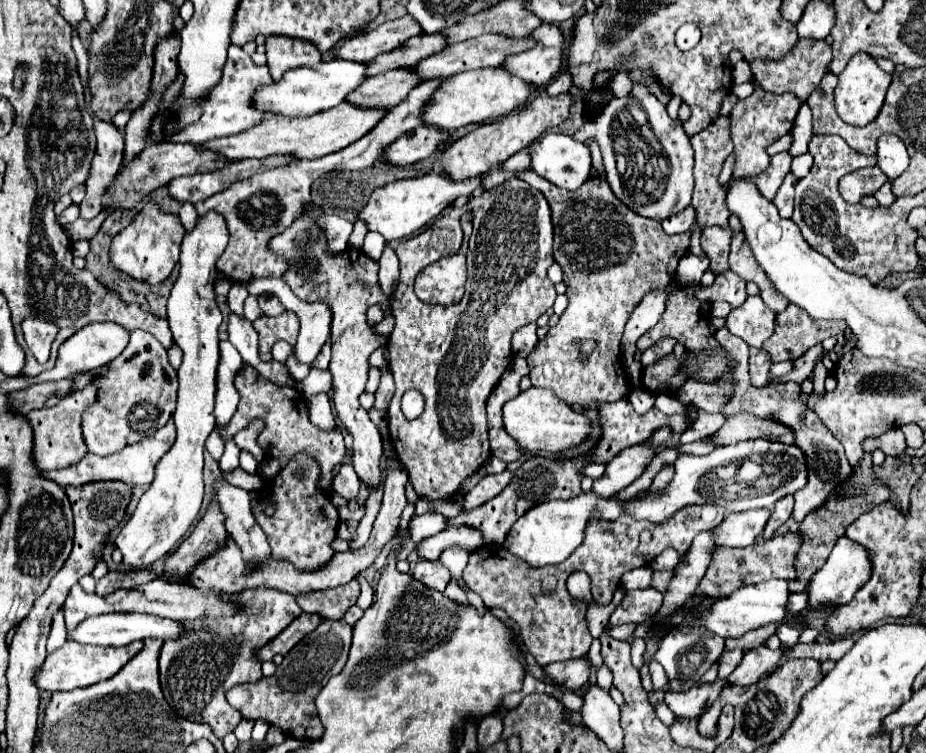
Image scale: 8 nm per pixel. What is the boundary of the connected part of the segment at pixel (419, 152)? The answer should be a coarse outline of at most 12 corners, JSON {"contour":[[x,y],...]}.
{"contour":[[420,125],[384,149],[382,159],[406,167],[428,159],[440,129]]}

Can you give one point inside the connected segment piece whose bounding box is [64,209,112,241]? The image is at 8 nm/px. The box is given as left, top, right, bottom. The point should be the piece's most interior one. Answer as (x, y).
(79, 229)

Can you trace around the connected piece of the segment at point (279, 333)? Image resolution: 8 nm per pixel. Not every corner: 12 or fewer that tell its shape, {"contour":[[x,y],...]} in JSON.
{"contour":[[290,311],[278,317],[258,317],[254,329],[260,353],[276,341],[296,345],[298,317]]}

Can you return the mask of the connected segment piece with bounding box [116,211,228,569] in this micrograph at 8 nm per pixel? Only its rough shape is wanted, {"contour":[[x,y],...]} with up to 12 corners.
{"contour":[[224,217],[184,235],[168,299],[182,349],[174,447],[116,537],[122,563],[170,553],[198,519],[216,427],[216,261]]}

